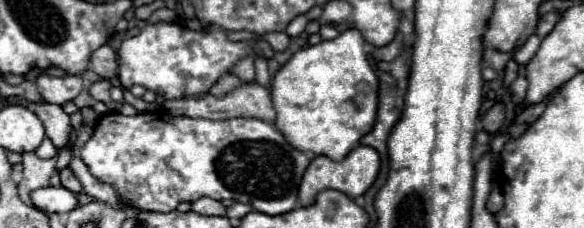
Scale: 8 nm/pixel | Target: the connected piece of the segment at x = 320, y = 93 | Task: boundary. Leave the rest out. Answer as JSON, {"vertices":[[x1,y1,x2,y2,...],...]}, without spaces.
{"vertices":[[351,28,333,40,299,50,275,74,271,98,277,112,275,128,303,152,323,154,331,160,343,160,363,134,367,134,377,114,379,80,363,50,363,36]]}

